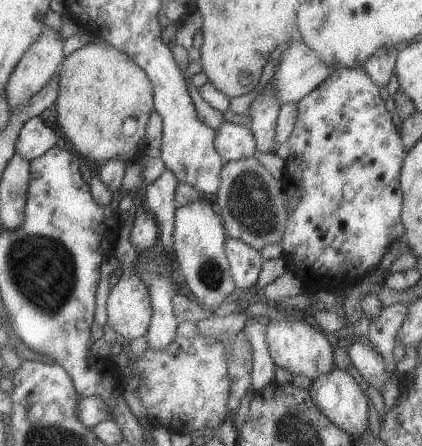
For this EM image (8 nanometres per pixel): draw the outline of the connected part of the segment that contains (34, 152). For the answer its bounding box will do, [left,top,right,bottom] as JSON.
[16,116,58,162]

